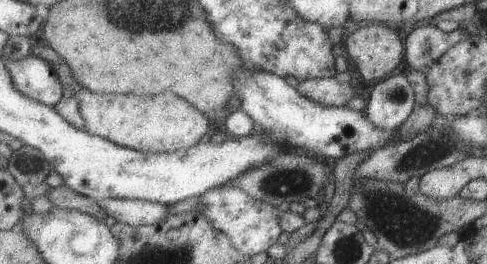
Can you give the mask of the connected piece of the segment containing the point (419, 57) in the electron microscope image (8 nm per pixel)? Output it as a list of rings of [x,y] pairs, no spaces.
[[[436,26],[414,27],[406,36],[404,41],[404,67],[412,70],[423,70],[424,77],[428,75],[425,71],[430,67],[445,51],[448,51],[452,45],[464,41],[468,38],[469,33],[462,28],[456,28],[451,32],[443,32]]]

